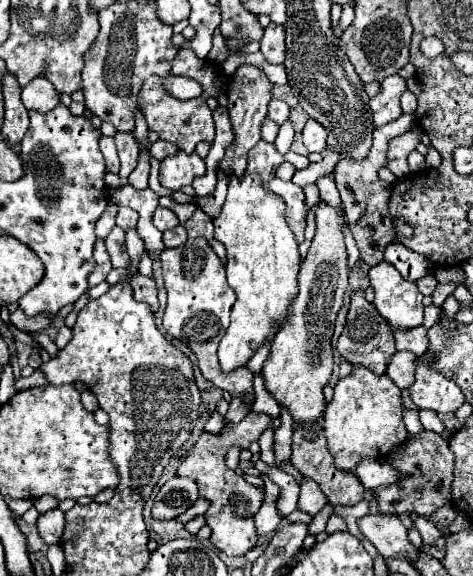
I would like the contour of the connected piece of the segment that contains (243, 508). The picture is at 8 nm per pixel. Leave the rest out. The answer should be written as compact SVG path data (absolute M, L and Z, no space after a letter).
M252 411L238 425L226 425L218 435L204 431L178 467L178 475L194 479L198 483L200 497L210 501L210 509L206 513L206 523L212 529L210 541L228 555L244 555L256 545L254 515L264 501L264 493L260 487L246 483L238 473L228 469L226 451L232 445L240 445L240 449L250 449L250 443L258 441L270 423L270 415Z

